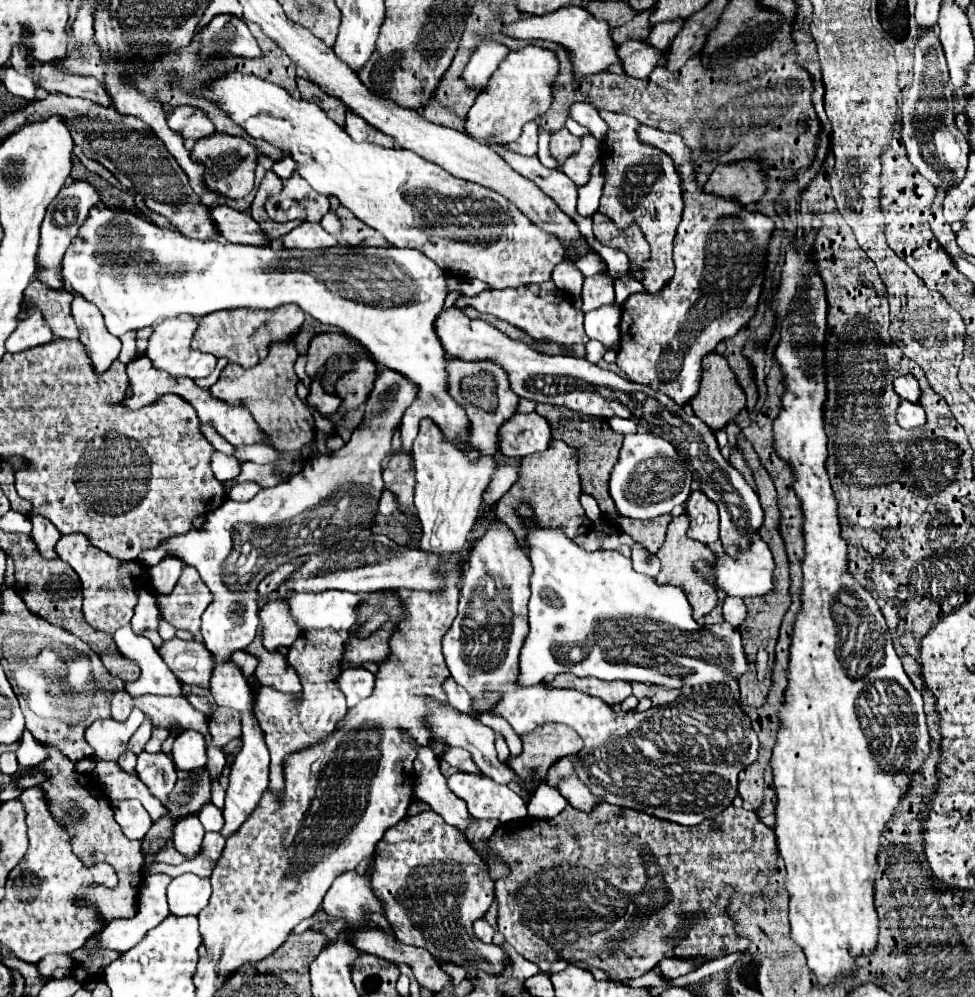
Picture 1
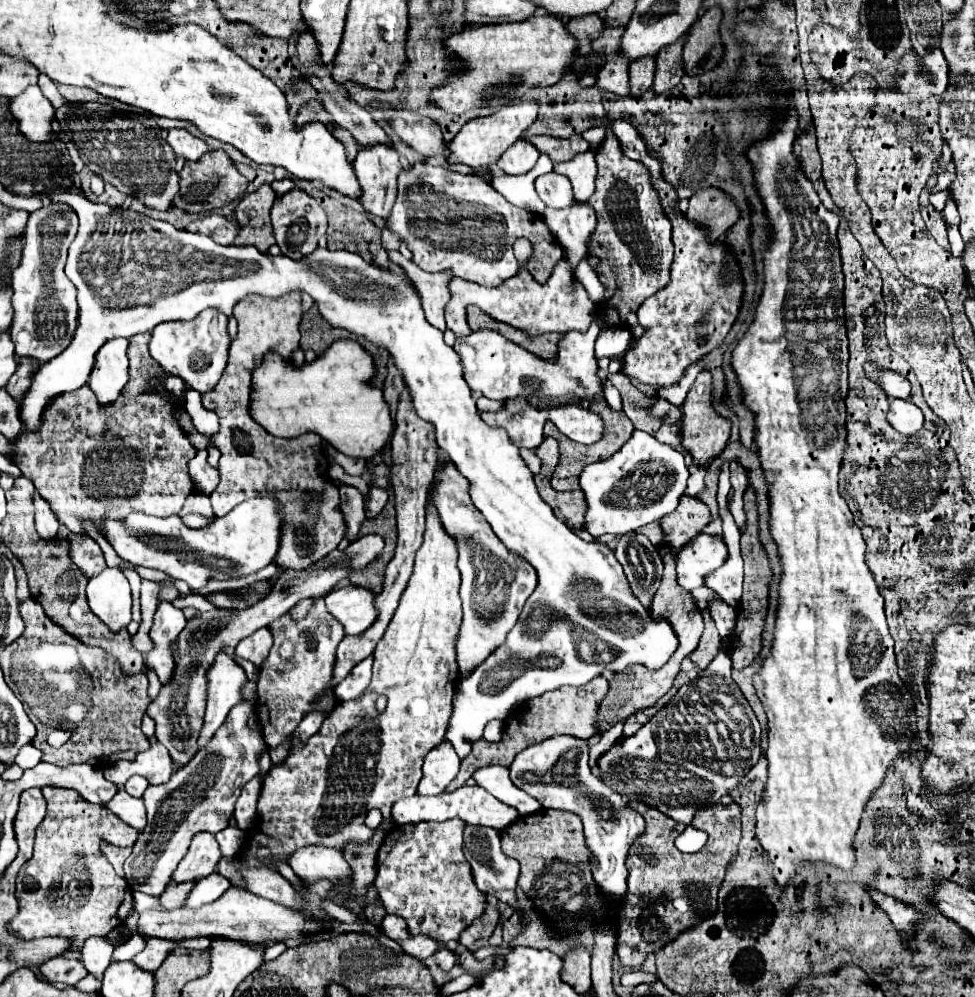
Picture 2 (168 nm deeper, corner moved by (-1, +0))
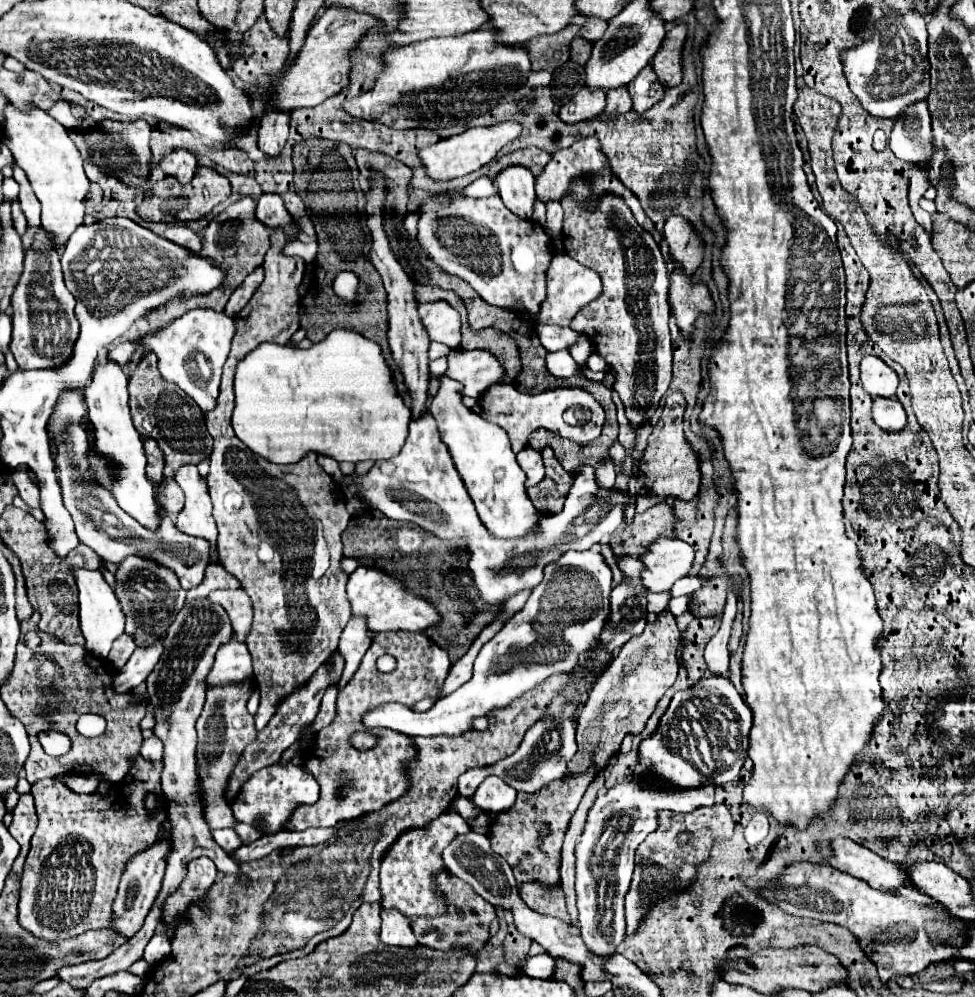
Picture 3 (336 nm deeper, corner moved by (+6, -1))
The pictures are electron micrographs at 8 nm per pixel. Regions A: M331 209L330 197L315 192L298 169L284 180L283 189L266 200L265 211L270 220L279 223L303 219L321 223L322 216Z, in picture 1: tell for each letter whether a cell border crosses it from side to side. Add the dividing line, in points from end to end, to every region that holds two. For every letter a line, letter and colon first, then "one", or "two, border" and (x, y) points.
A: one

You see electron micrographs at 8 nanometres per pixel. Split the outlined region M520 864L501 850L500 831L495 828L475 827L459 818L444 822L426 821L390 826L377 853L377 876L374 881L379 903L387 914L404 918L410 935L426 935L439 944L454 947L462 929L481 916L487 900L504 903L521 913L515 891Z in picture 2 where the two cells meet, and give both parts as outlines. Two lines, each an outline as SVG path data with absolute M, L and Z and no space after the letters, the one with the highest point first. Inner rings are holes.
M451 818L444 822L426 821L390 826L388 834L377 853L377 876L374 881L379 903L387 914L404 918L410 935L426 935L439 944L454 947L462 929L481 916L487 902L486 894L480 893L471 876L470 863L463 855L465 822Z
M467 824L463 836L463 855L470 863L471 876L480 893L486 894L491 902L504 903L514 911L521 913L516 902L515 891L520 873L520 864L501 850L500 831L495 828L475 827Z

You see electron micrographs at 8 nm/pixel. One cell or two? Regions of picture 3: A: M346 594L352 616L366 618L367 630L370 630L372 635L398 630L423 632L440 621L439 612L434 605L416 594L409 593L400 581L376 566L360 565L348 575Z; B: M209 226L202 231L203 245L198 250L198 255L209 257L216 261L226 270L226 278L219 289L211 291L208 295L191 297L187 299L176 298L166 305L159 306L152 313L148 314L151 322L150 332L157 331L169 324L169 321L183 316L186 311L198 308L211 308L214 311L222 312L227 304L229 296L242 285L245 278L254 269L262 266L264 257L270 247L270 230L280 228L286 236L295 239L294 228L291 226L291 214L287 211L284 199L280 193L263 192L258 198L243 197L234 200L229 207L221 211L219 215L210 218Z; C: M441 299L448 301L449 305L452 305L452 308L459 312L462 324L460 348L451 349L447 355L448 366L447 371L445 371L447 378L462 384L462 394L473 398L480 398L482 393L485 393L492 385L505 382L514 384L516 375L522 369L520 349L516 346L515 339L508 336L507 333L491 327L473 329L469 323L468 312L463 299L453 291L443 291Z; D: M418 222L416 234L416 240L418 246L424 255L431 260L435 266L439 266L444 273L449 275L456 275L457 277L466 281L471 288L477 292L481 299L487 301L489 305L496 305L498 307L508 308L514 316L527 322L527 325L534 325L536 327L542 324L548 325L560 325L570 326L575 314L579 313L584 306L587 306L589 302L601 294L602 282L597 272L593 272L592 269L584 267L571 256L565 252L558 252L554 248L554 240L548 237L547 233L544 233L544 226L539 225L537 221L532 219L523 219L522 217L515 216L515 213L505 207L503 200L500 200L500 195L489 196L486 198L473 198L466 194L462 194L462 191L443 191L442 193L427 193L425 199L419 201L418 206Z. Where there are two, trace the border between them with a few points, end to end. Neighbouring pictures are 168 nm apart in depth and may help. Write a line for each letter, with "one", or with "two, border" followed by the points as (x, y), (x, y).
A: one
B: two, border (256, 199), (255, 215), (270, 229)
C: two, border (459, 348), (486, 348), (492, 352), (505, 370), (506, 381)
D: two, border (557, 251), (545, 272), (545, 295), (537, 311), (532, 313), (521, 306), (509, 309)

